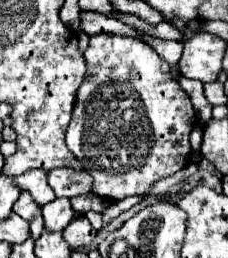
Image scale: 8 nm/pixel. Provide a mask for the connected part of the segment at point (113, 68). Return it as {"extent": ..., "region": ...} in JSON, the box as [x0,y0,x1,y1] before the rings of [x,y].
{"extent":[67,34,198,200],"region":[[[119,34],[91,36],[89,48],[85,50],[85,60],[87,74],[77,92],[73,118],[67,128],[67,146],[93,176],[93,192],[111,200],[141,196],[157,180],[185,168],[191,156],[189,134],[198,118],[189,96],[171,76],[171,66],[143,40]]]}

